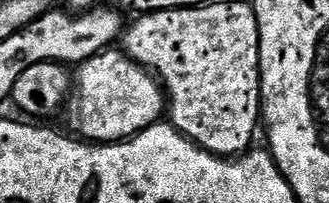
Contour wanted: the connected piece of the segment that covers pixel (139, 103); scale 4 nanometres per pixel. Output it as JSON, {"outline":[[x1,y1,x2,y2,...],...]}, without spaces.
{"outline":[[111,48,97,54,95,58,89,58,87,62,77,67,76,94,78,98,71,97,68,102,70,110,70,126,79,130,81,137,90,144,113,144,124,142,134,138,140,132,147,130,149,126,159,125,161,116,168,106,168,98,164,93,157,77,140,63,134,62,121,49]]}

